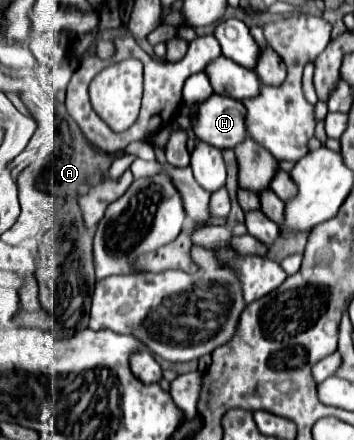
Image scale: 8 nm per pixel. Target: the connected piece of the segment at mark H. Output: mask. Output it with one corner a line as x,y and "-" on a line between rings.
212,95
202,101
196,109
196,121
190,119
186,107
176,115
176,121
184,129
194,129
198,139
218,149
234,149
248,139
246,131
246,107
242,101
230,99
226,95

